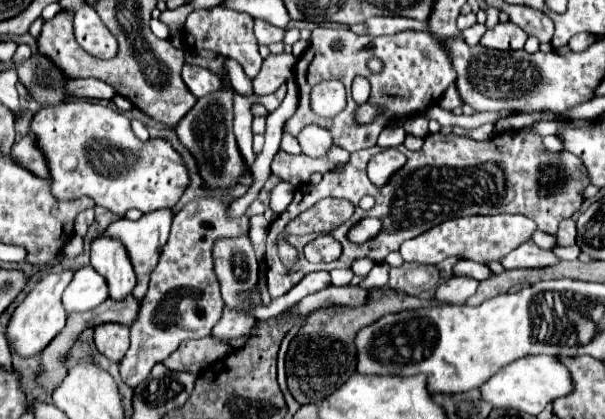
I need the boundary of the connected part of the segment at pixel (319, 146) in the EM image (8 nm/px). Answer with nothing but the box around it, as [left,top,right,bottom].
[297,124,333,158]

